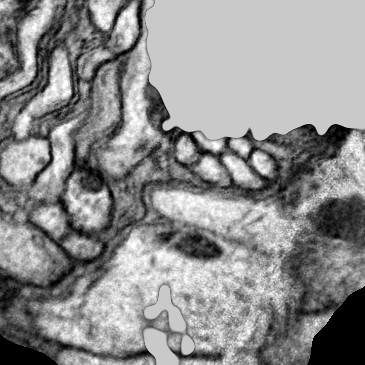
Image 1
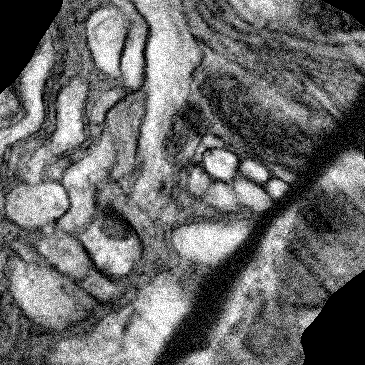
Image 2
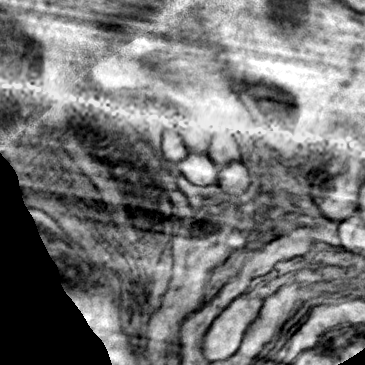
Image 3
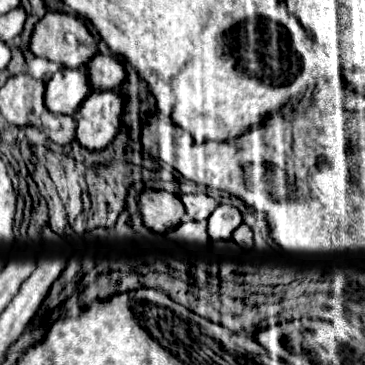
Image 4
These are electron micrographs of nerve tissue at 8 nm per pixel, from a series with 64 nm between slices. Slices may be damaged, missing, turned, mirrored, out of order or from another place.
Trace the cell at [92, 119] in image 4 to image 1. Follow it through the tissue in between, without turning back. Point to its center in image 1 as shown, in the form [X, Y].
[90, 208]

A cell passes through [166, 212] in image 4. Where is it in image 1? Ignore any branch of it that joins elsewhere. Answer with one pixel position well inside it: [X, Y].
[186, 152]

